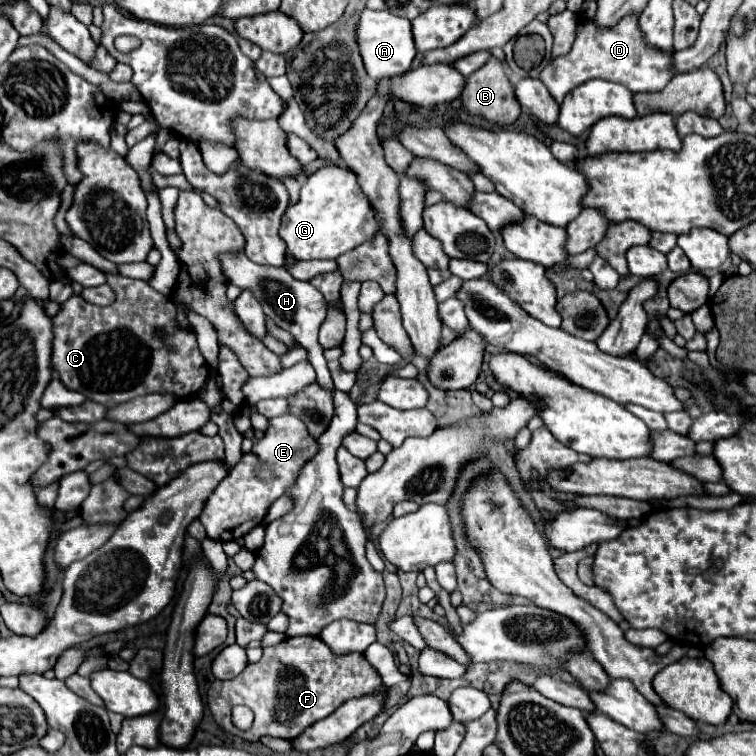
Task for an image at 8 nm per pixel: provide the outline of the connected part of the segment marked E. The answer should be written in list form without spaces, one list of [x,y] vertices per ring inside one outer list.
[[[287,413],[271,419],[271,427],[265,431],[265,437],[257,441],[247,455],[243,455],[243,459],[207,497],[199,515],[199,521],[207,529],[207,537],[229,541],[249,533],[257,523],[263,521],[271,503],[285,493],[285,489],[295,481],[299,467],[311,459],[315,451],[317,441],[309,435],[305,423],[297,415]]]

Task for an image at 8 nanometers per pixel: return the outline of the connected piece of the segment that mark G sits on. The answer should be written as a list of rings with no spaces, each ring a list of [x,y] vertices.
[[[325,165],[309,175],[301,187],[297,205],[289,205],[279,235],[287,243],[287,253],[301,259],[337,259],[339,255],[373,239],[381,231],[377,211],[357,183],[357,175],[345,165]]]

